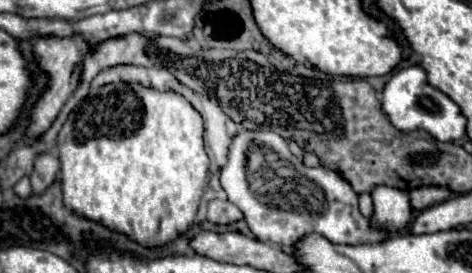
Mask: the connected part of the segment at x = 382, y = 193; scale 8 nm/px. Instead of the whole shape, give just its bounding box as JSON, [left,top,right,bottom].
[372,184,412,232]

